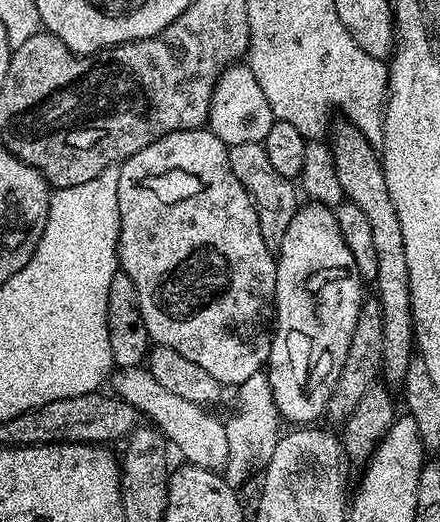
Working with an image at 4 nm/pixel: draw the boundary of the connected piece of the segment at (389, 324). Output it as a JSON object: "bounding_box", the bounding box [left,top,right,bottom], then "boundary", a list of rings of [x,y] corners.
{"bounding_box":[332,120,416,383],"boundary":[[[342,120],[334,130],[334,153],[332,159],[335,162],[336,176],[339,177],[340,188],[343,195],[349,201],[356,204],[364,216],[368,216],[368,224],[372,224],[372,241],[376,247],[376,297],[382,315],[384,316],[384,356],[382,357],[382,374],[385,381],[405,383],[406,373],[410,367],[410,359],[415,357],[416,343],[414,340],[414,321],[412,320],[412,308],[410,307],[410,285],[408,284],[408,260],[404,257],[404,232],[400,232],[400,216],[396,216],[396,204],[388,196],[388,184],[384,180],[382,171],[382,159],[379,151],[364,137],[360,131],[354,129],[349,121]]]}

